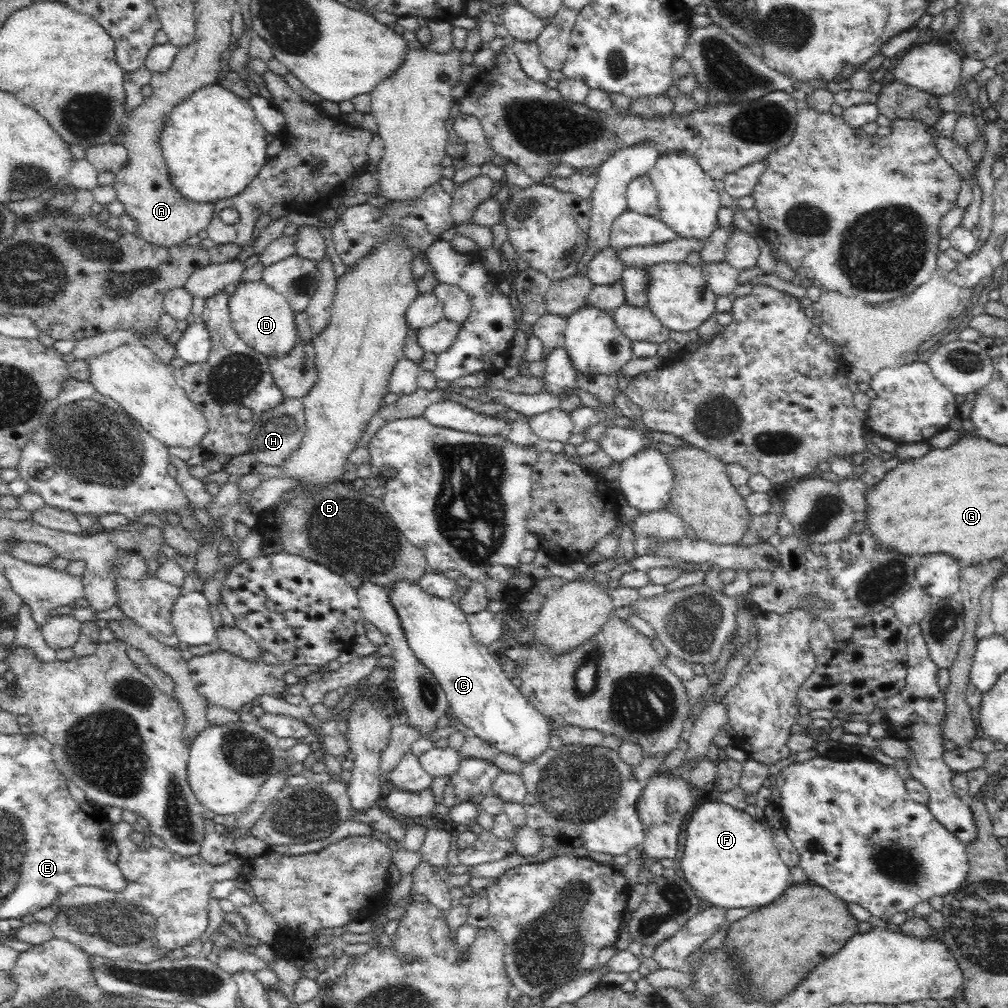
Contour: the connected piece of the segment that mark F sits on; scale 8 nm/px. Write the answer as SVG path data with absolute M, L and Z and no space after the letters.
M713 797L696 809L687 829L680 873L696 892L703 903L712 907L760 908L773 903L792 884L790 867L779 856L772 832L767 831L759 820L754 820L746 812L736 810Z

